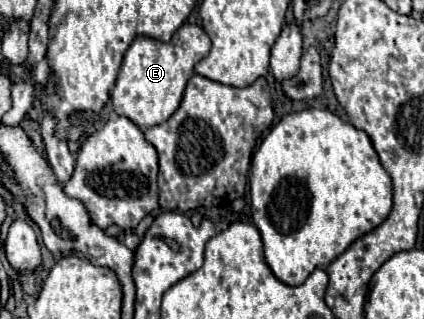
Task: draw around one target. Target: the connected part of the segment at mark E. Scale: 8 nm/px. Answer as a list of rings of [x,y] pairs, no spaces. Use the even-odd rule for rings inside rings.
[[[185,23],[175,31],[169,43],[161,43],[149,37],[137,37],[123,57],[123,65],[111,91],[113,109],[117,115],[129,117],[137,127],[147,129],[165,123],[179,107],[187,81],[193,77],[193,67],[211,49],[211,39],[199,25]]]

